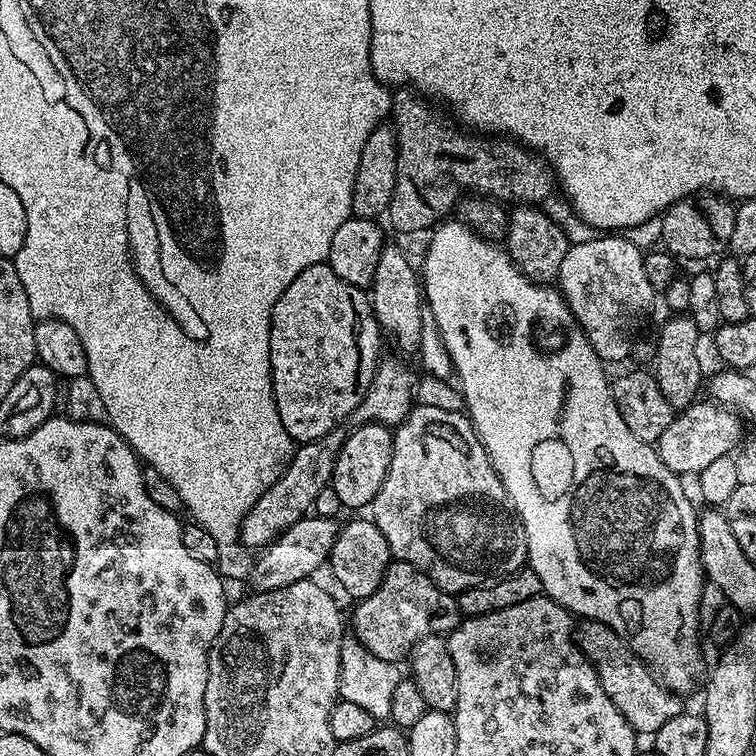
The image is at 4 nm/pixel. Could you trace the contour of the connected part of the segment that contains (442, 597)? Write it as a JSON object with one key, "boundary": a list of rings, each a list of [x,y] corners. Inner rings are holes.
{"boundary":[[[393,559],[388,565],[386,574],[374,590],[365,600],[359,601],[355,605],[352,616],[350,612],[350,628],[354,631],[355,639],[360,641],[374,658],[382,658],[393,662],[400,662],[400,659],[407,657],[415,644],[422,642],[422,638],[427,636],[444,636],[456,629],[456,625],[462,619],[460,607],[456,605],[456,596],[450,592],[443,592],[437,584],[424,572],[419,572],[410,562],[402,562]]]}

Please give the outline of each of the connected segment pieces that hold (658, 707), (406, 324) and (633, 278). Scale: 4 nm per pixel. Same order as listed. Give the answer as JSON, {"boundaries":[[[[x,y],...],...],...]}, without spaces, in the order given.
{"boundaries":[[[[581,619],[574,635],[582,654],[594,666],[598,680],[602,682],[602,690],[606,690],[606,698],[618,706],[618,714],[630,722],[637,734],[656,733],[682,711],[681,697],[661,684],[656,673],[628,647],[627,639],[610,630],[610,626],[597,620]]],[[[392,242],[385,243],[378,260],[378,270],[372,279],[370,289],[372,312],[380,324],[381,333],[390,336],[399,344],[404,352],[412,352],[421,347],[422,312],[426,309],[426,301],[422,295],[422,280],[412,269],[408,256]]],[[[600,234],[590,241],[573,244],[569,247],[566,259],[562,261],[562,270],[558,277],[558,291],[564,298],[568,309],[588,335],[590,346],[594,346],[594,354],[605,362],[624,360],[631,357],[634,345],[641,335],[640,323],[648,316],[652,308],[654,290],[650,286],[650,278],[646,278],[644,252],[624,234]]]]}

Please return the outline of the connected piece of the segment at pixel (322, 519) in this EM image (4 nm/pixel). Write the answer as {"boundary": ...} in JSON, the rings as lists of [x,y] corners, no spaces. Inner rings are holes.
{"boundary":[[[309,514],[294,522],[263,551],[260,561],[250,570],[252,588],[257,592],[269,592],[282,586],[294,586],[294,582],[315,577],[316,571],[322,569],[328,563],[328,556],[332,553],[332,547],[336,541],[336,535],[341,530],[339,523],[335,524],[328,516],[316,516]]]}

